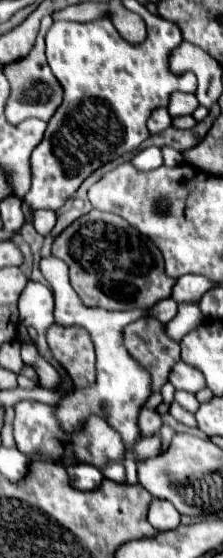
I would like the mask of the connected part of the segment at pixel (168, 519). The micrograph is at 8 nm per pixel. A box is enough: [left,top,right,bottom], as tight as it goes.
[149,498,181,530]

